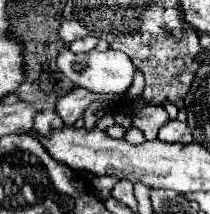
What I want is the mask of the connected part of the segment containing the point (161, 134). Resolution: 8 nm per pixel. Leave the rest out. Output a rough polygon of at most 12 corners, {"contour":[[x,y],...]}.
{"contour":[[168,121],[158,139],[166,143],[192,143],[188,123]]}

